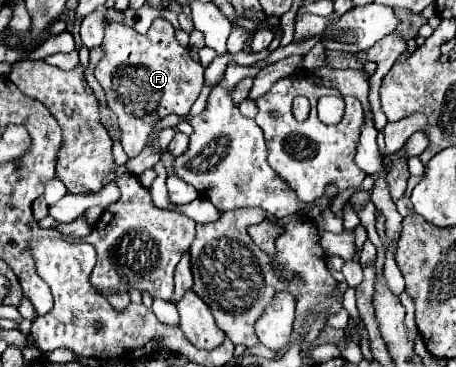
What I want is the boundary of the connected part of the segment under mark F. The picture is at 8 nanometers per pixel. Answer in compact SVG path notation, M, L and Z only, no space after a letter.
M162 18L154 20L146 34L136 32L126 24L108 24L104 28L102 48L104 58L96 64L94 76L106 92L106 102L110 110L118 116L122 148L130 158L134 158L144 148L158 120L168 114L190 112L202 90L204 66L192 60L190 50L176 40L172 24Z

